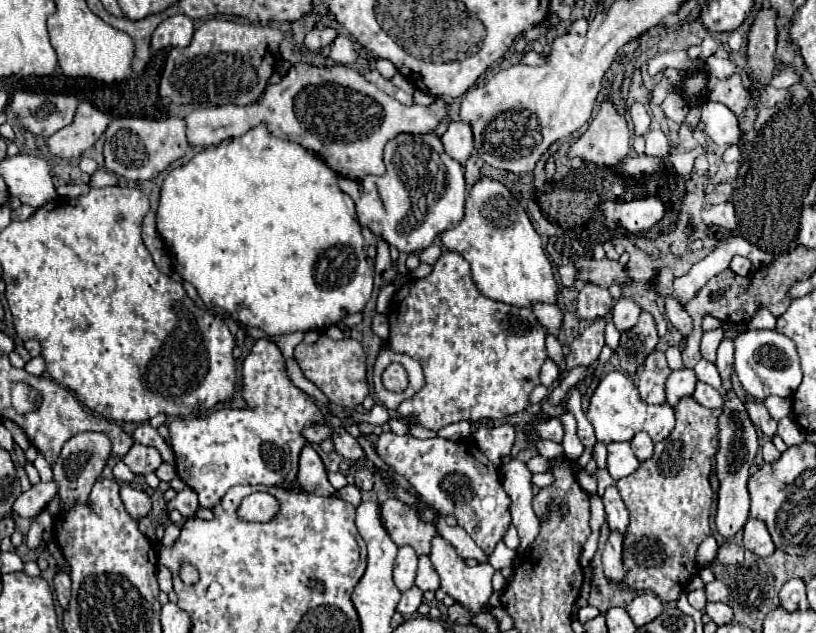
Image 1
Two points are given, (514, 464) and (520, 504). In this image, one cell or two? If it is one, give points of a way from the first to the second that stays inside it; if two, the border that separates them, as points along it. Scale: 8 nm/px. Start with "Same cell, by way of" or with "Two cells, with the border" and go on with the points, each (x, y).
Same cell, by way of (522, 476), (522, 502)

